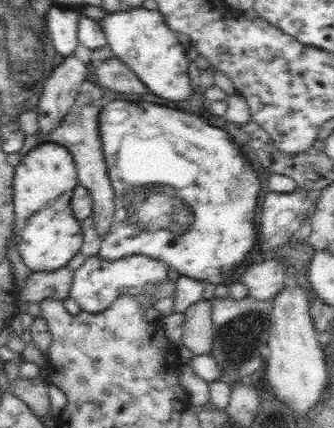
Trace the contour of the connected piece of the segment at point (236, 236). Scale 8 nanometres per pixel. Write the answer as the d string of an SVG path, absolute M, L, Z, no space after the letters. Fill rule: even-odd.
M139 101L105 103L99 113L99 132L107 174L114 189L114 216L98 256L115 261L143 254L164 261L174 275L192 277L207 284L222 284L247 257L256 242L255 207L261 172L240 153L229 133L209 125L197 115Z

